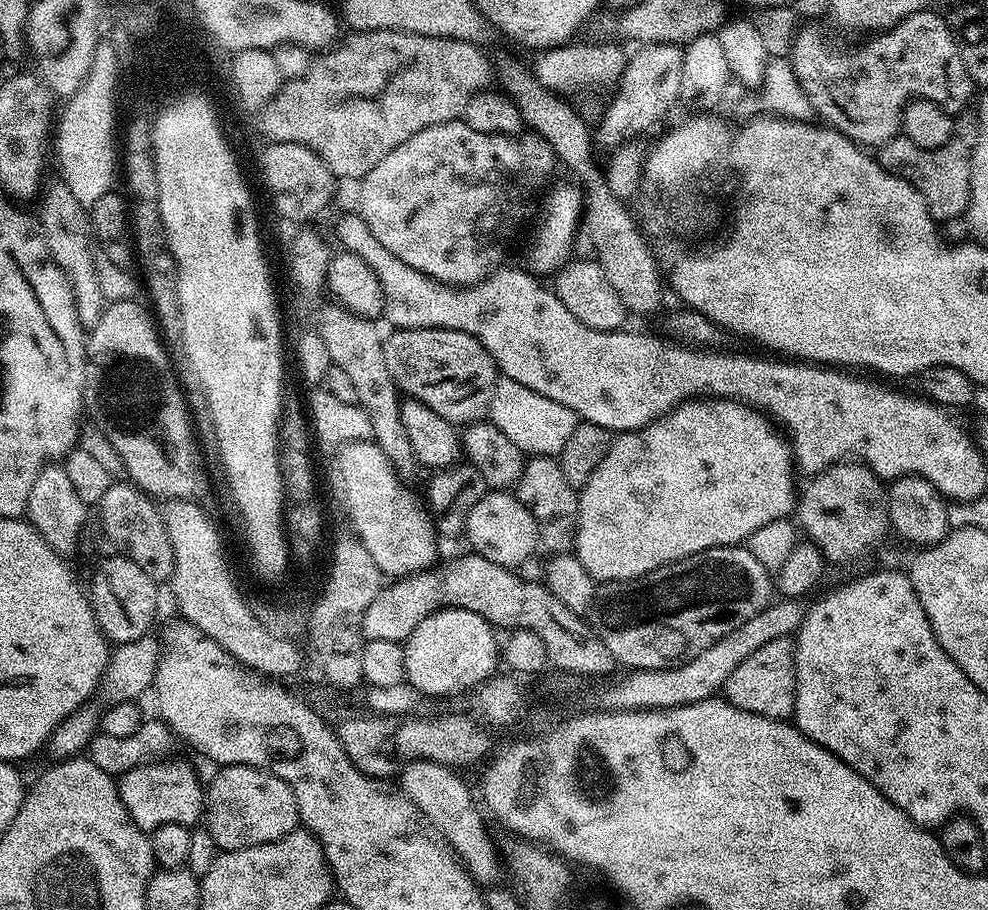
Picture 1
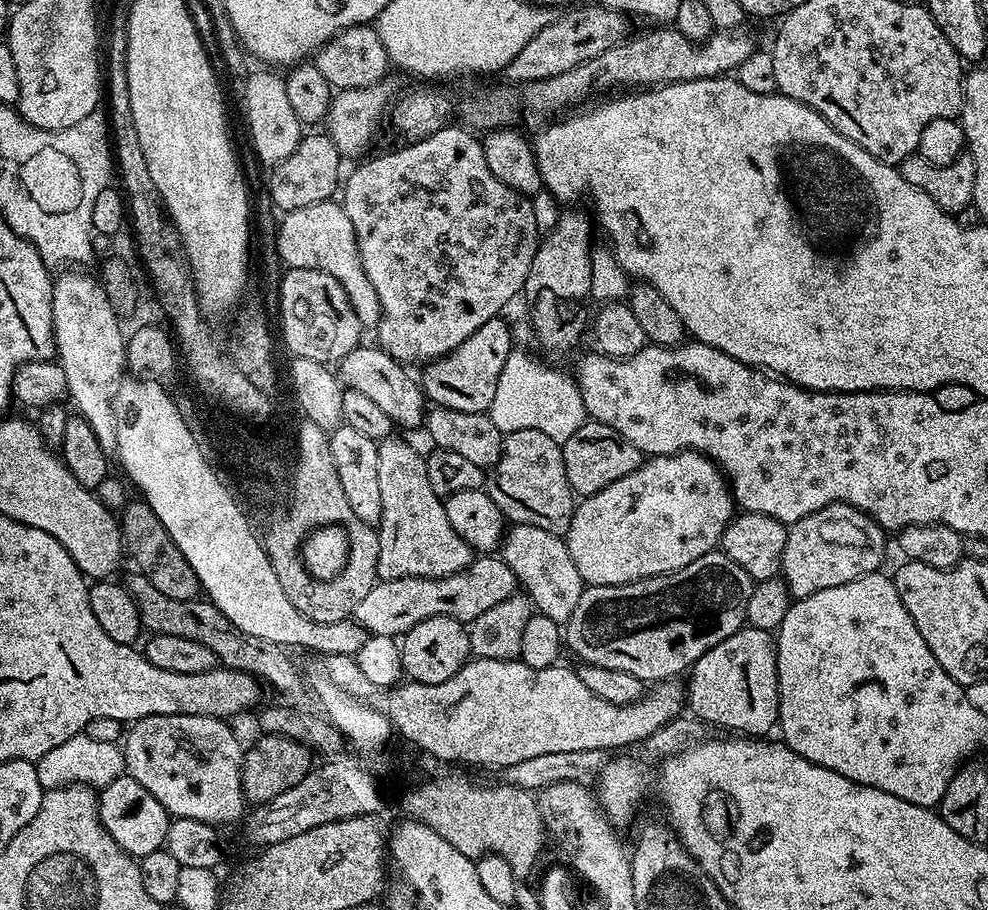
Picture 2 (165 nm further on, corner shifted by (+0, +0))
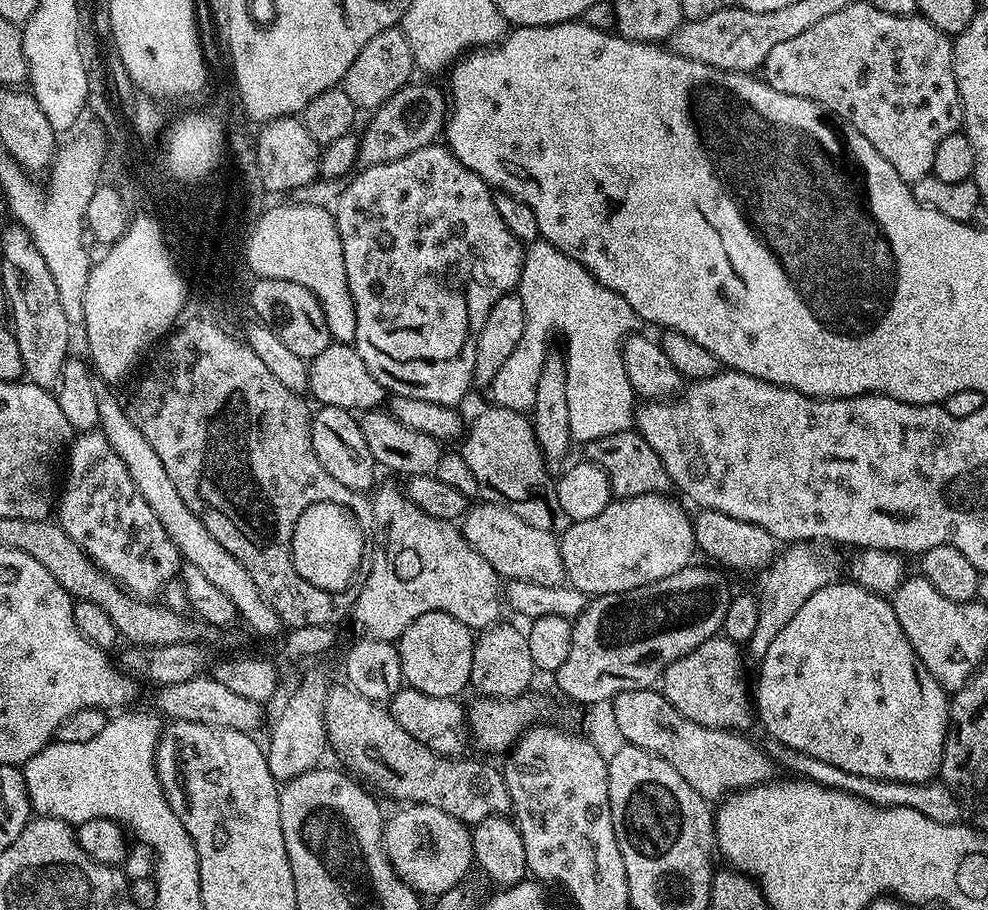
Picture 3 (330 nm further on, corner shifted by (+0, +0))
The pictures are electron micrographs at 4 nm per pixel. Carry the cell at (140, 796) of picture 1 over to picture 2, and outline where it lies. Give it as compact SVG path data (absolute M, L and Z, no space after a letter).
M127 774L114 778L114 782L99 789L98 803L100 821L106 834L110 834L110 838L114 838L114 842L118 842L126 854L139 858L165 847L170 817L162 802L158 802L158 798L154 798L154 794L150 794L142 782Z

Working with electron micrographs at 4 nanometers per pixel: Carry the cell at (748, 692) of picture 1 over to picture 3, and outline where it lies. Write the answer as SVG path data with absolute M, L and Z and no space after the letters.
M723 634L710 637L690 654L670 662L662 677L665 698L690 722L707 728L748 730L754 724L754 700L750 695L750 680L744 677L746 656L741 645L726 639Z

